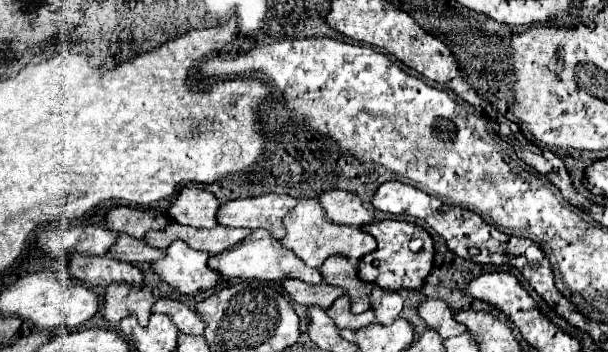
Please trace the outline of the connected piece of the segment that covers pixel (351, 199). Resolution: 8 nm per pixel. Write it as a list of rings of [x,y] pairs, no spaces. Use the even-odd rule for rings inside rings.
[[[324,191],[318,195],[320,205],[324,207],[328,219],[340,225],[366,225],[374,219],[374,215],[364,207],[362,199],[350,191]]]

